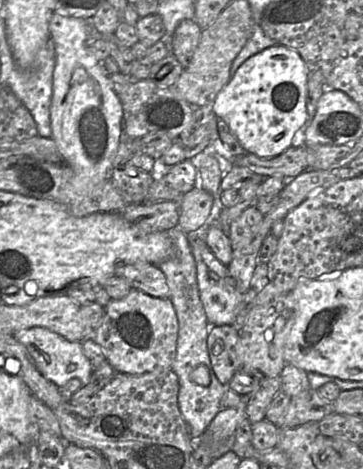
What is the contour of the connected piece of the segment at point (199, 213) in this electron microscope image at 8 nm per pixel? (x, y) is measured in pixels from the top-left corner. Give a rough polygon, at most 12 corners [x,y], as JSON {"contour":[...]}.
{"contour":[[194,187],[180,199],[178,227],[207,229],[214,198]]}

